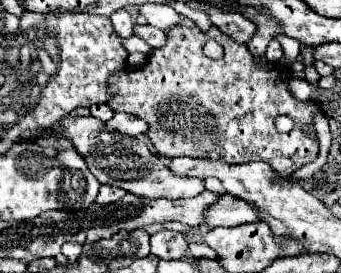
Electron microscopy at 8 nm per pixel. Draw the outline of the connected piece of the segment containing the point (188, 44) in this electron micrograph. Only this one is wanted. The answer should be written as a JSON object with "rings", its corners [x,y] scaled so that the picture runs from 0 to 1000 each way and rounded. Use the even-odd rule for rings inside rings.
{"rings":[[[540,66],[522,95],[499,103],[493,154],[475,176],[457,176],[422,249],[358,256],[334,286],[323,286],[323,322],[334,352],[317,366],[317,388],[334,410],[381,410],[393,425],[422,432],[440,454],[434,498],[452,520],[463,564],[481,571],[587,571],[587,579],[645,579],[657,593],[739,593],[774,586],[786,593],[821,645],[845,652],[856,630],[886,615],[903,593],[921,593],[933,571],[933,513],[891,484],[897,462],[921,462],[927,410],[944,410],[927,366],[868,366],[845,330],[850,256],[827,234],[786,234],[762,249],[751,234],[751,205],[727,183],[721,161],[692,154],[651,125],[633,95],[616,110],[587,110],[563,73]],[[604,139],[628,139],[657,176],[651,220],[616,220],[592,198],[592,168]],[[839,418],[862,440],[862,469],[839,491],[821,491],[804,469],[804,432]]]}

